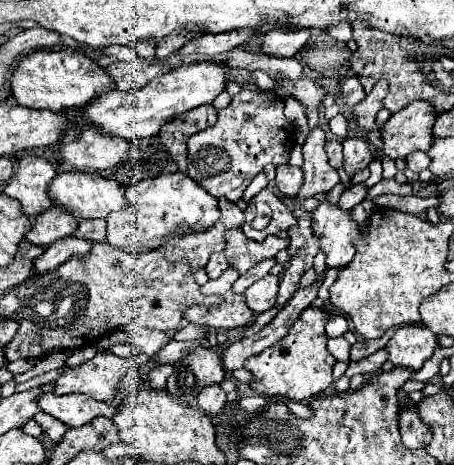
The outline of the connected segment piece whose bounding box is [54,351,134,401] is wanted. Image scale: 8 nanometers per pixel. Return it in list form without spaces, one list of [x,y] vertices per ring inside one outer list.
[[[100,351],[94,359],[64,371],[54,381],[54,391],[56,395],[86,393],[96,401],[110,401],[118,391],[120,377],[132,365],[132,359],[118,357],[112,351]]]

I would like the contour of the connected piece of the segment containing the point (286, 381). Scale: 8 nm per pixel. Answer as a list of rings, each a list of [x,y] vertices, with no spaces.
[[[306,307],[298,321],[292,325],[290,333],[276,345],[264,349],[256,357],[246,359],[244,367],[258,379],[252,387],[266,397],[286,397],[290,401],[306,401],[328,387],[332,387],[332,367],[336,359],[326,349],[328,337],[324,335],[324,325],[330,321],[332,313],[320,307]]]

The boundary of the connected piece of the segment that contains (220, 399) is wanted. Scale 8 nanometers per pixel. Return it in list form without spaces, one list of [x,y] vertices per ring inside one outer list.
[[[210,385],[202,389],[202,395],[198,395],[198,407],[212,417],[220,415],[226,405],[226,393],[220,389],[220,385]]]

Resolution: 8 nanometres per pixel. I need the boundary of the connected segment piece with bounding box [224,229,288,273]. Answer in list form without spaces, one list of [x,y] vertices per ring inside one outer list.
[[[230,229],[226,231],[224,255],[238,273],[246,273],[254,265],[258,265],[262,259],[276,257],[276,253],[286,247],[288,247],[288,239],[282,239],[276,235],[270,235],[262,243],[258,243],[248,239],[242,233],[242,229]]]

